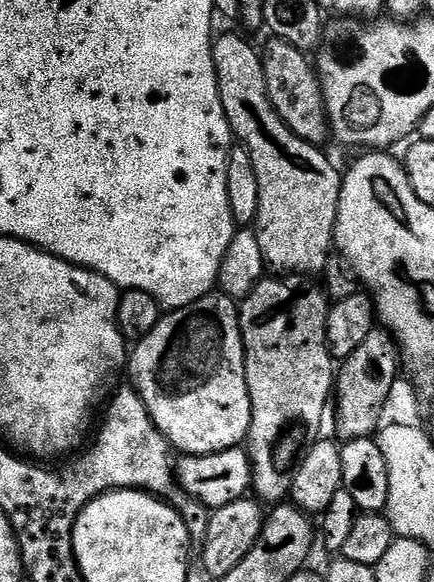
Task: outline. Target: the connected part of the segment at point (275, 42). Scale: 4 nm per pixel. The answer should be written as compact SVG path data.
M271 37L266 50L261 51L262 67L264 68L264 80L268 84L268 100L272 100L272 108L284 120L284 124L296 136L300 136L305 142L322 144L325 138L331 137L330 119L326 116L326 100L322 95L322 85L318 79L317 69L312 65L305 53L297 50L292 44L288 44L283 38Z

